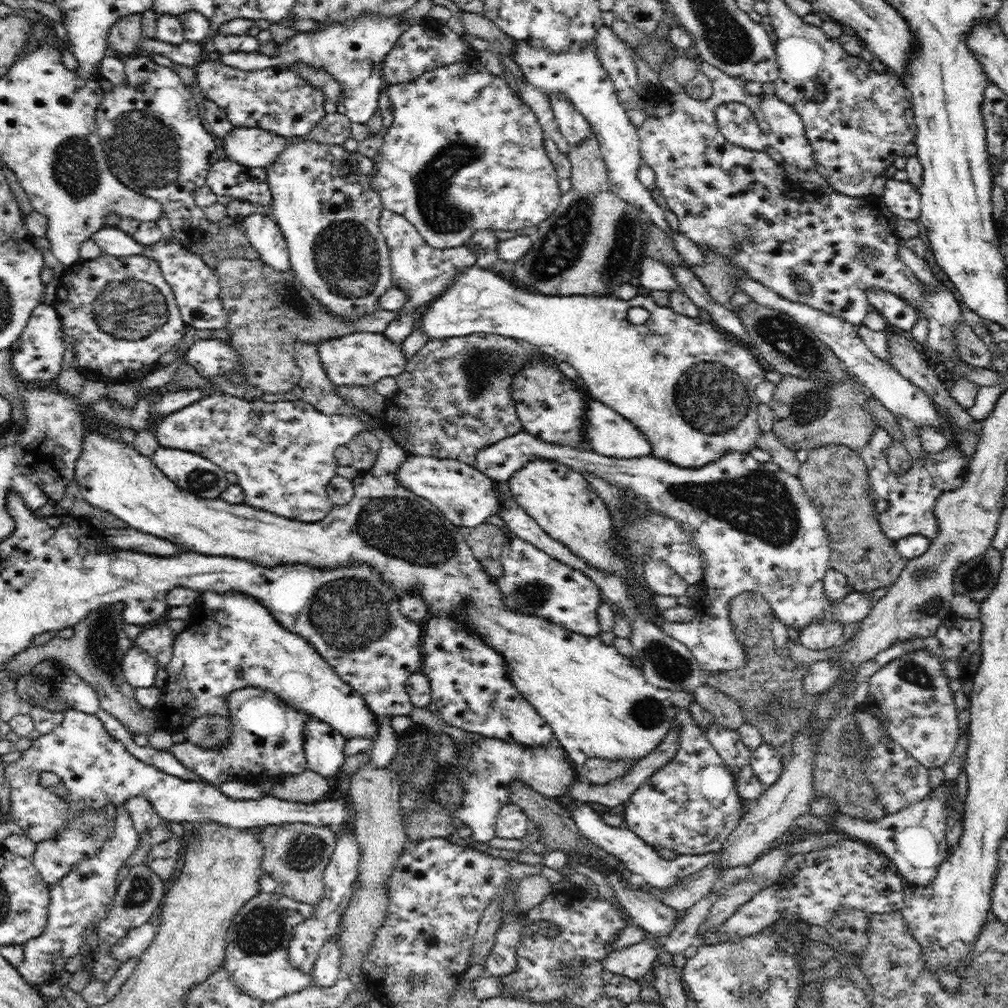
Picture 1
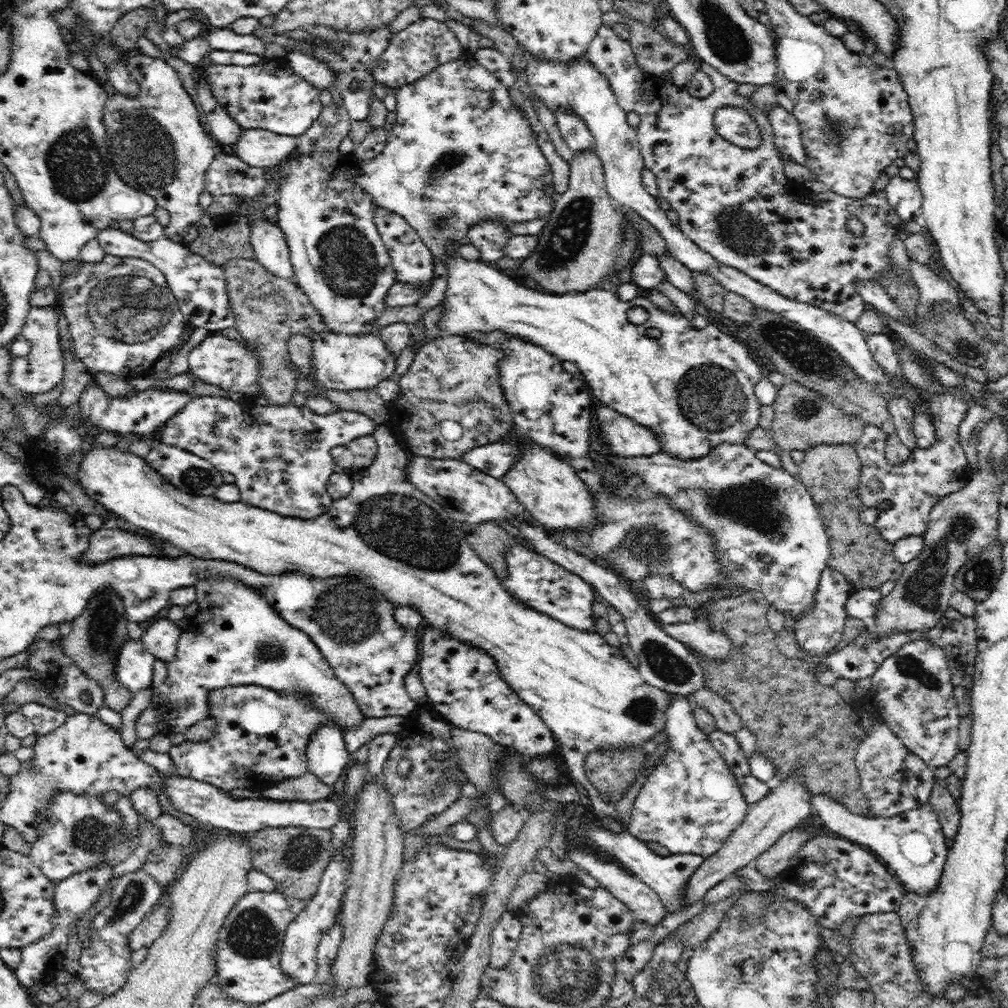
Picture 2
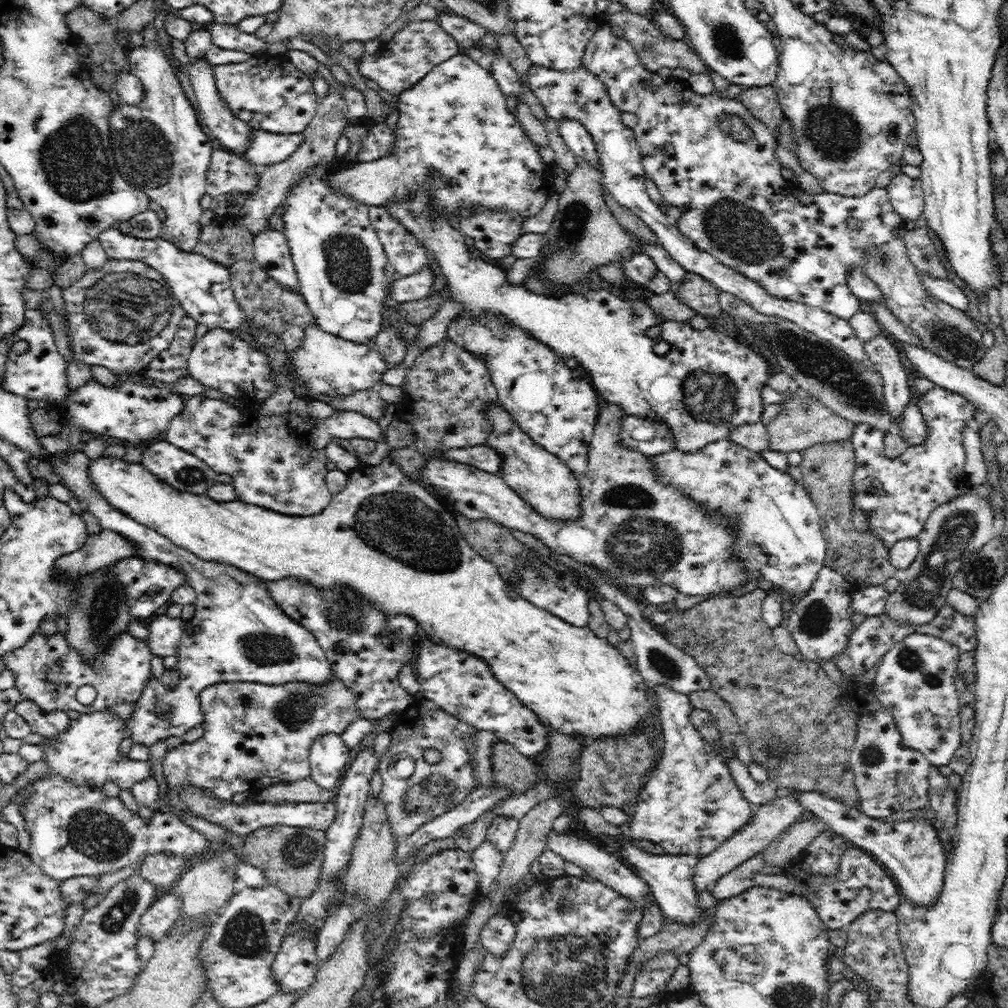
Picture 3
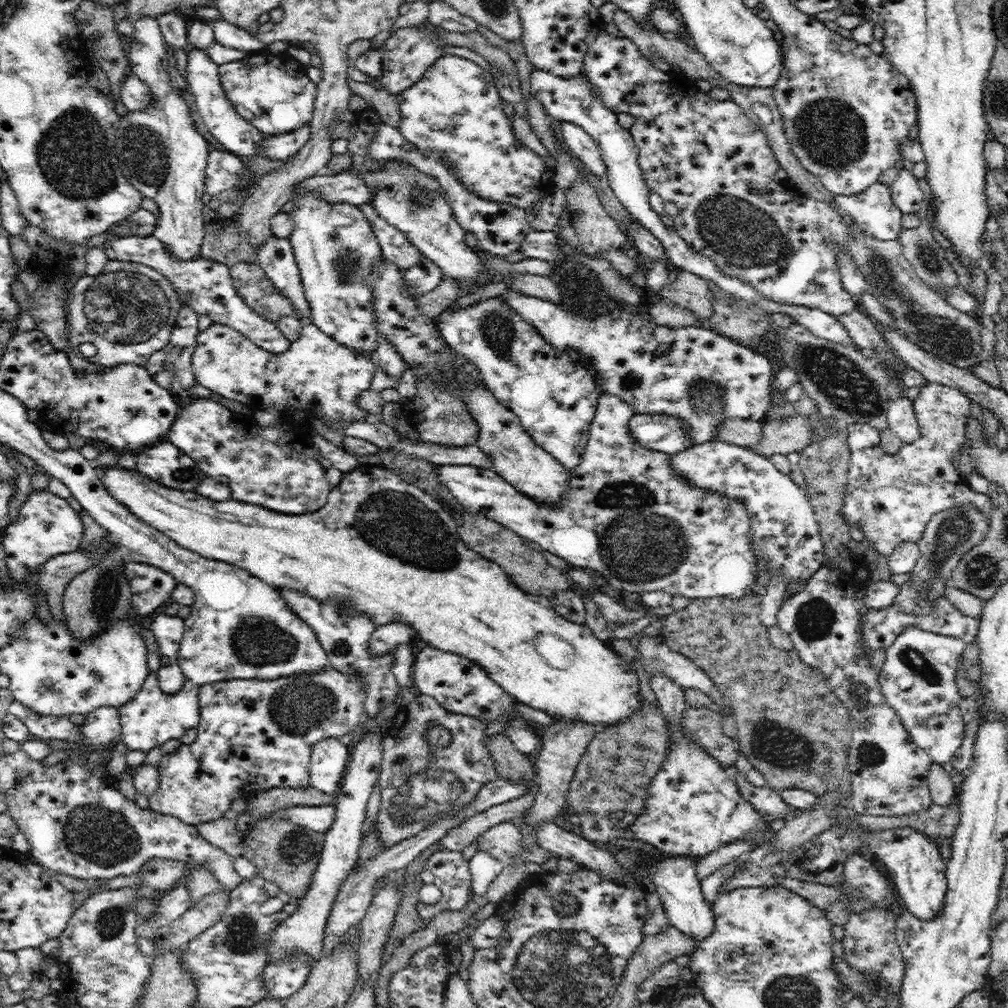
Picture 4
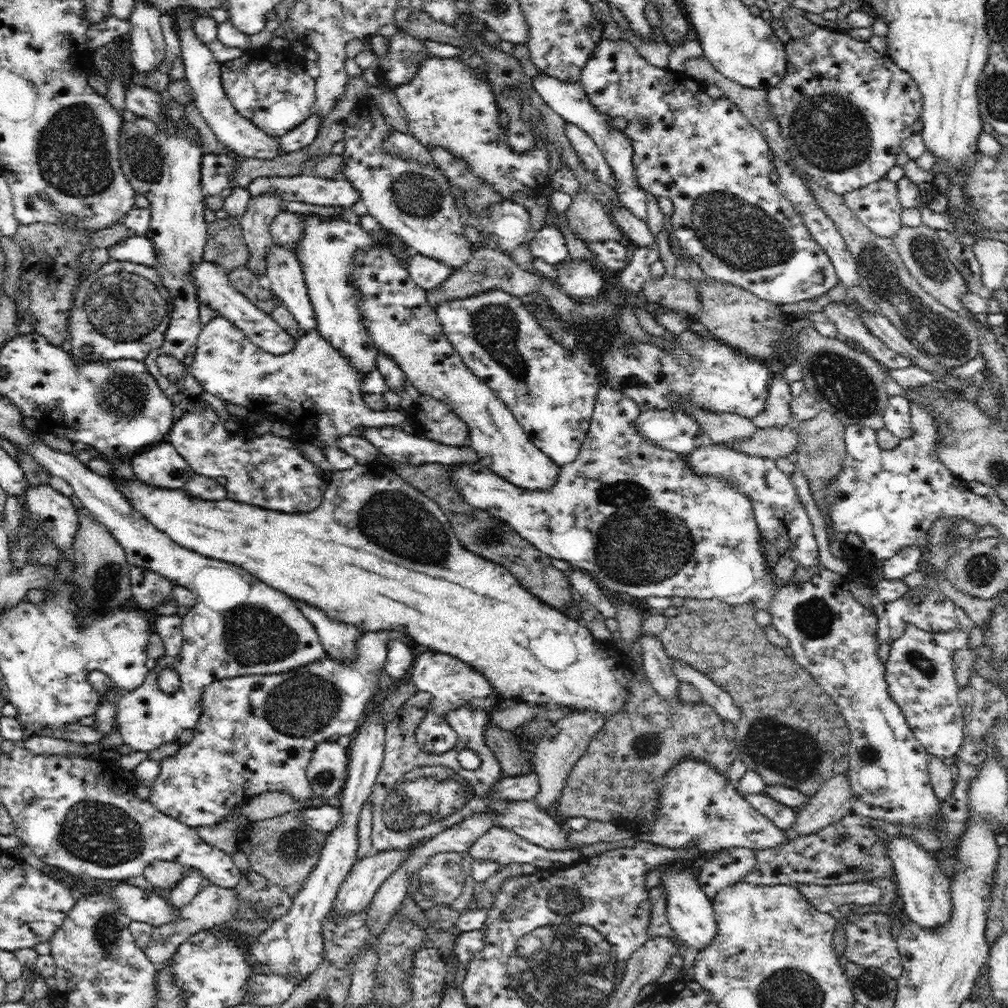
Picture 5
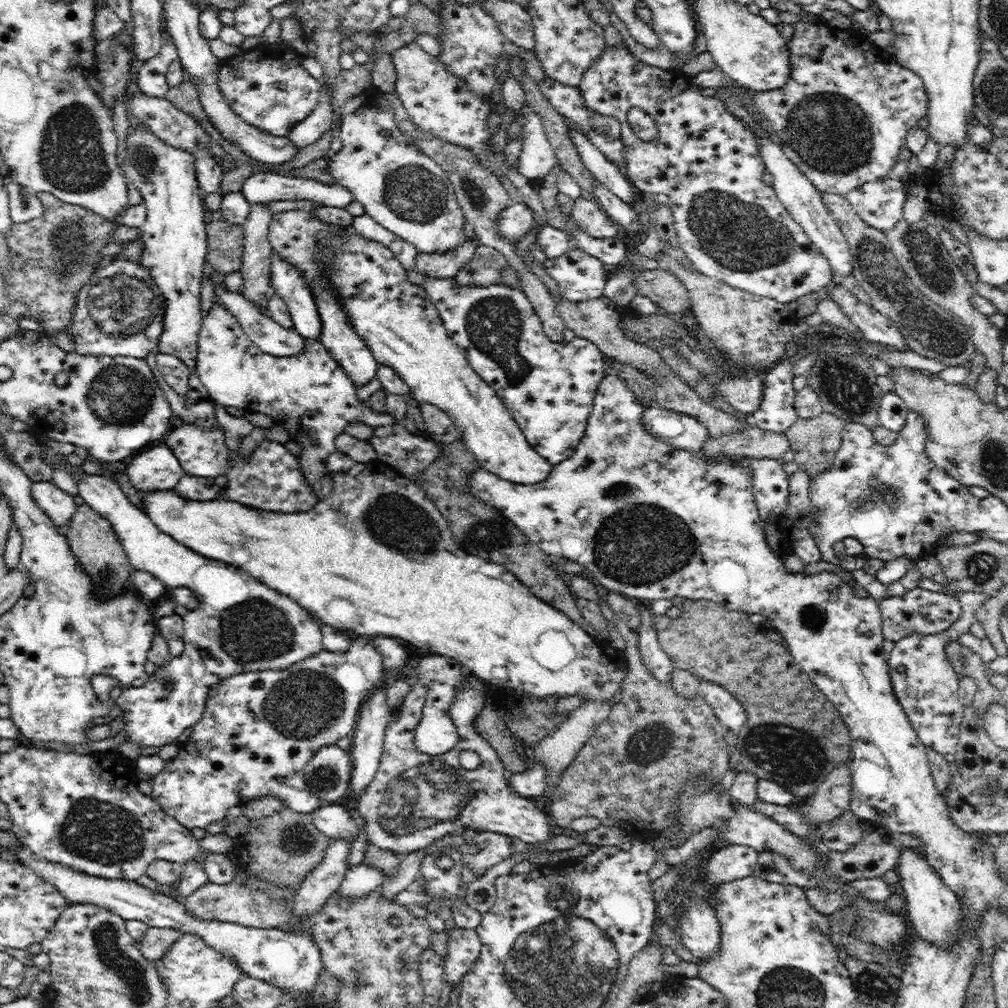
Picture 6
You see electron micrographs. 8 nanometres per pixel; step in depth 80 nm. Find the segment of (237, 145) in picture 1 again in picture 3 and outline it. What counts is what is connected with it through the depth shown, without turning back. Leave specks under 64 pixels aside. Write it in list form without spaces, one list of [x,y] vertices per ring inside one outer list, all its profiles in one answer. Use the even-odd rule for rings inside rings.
[[[253,129],[248,146],[241,156],[260,168],[279,164],[290,158],[289,156],[302,144],[302,139],[302,132],[300,134],[276,134]]]

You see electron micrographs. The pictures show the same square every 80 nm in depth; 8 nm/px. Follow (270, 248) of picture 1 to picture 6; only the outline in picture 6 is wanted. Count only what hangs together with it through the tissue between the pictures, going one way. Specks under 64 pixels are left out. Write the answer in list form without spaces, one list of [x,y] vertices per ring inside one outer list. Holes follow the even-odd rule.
[[[272,256],[271,286],[288,305],[293,328],[304,339],[319,339],[321,318],[312,294],[302,273],[288,261]]]

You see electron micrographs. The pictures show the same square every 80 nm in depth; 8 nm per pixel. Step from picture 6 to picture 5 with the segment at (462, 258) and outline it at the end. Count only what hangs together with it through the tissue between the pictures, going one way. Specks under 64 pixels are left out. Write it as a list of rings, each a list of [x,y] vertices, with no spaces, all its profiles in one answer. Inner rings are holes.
[[[418,252],[411,254],[406,265],[411,279],[426,291],[444,284],[444,281],[454,272],[451,266],[446,266]]]

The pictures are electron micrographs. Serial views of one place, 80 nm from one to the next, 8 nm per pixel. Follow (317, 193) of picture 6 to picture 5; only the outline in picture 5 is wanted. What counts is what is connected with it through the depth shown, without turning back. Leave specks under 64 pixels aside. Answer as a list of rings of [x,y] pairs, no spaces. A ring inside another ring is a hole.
[[[301,172],[296,176],[258,176],[256,180],[252,180],[248,184],[247,189],[250,191],[250,197],[260,196],[264,193],[276,193],[286,203],[297,200],[298,202],[305,202],[306,204],[318,204],[318,206],[341,206],[347,208],[360,200],[358,191],[356,191],[354,185],[346,177],[341,180],[328,179],[313,176],[308,172]]]

